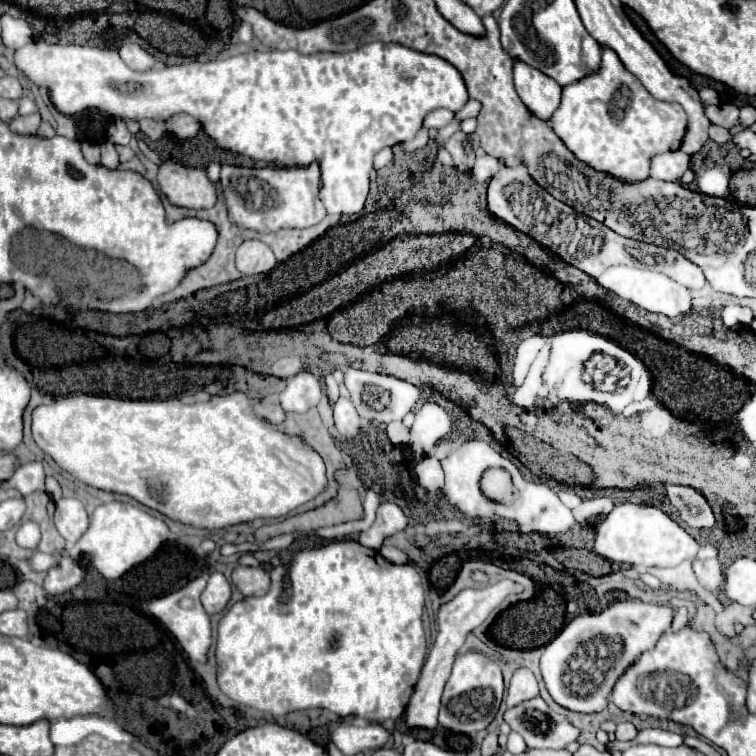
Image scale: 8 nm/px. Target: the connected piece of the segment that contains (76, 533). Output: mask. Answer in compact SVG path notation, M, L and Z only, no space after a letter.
M59 499L53 521L61 537L69 543L75 543L89 527L85 505L79 499Z

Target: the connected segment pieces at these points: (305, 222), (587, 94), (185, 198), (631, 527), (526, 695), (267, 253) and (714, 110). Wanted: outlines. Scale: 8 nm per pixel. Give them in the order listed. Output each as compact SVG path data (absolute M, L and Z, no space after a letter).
M318 162L291 169L245 169L235 165L223 165L219 187L225 197L229 221L233 221L241 229L251 229L257 233L273 233L277 229L293 227L303 229L319 223L325 217L325 209L319 201L321 172Z
M603 47L597 73L563 87L561 103L549 119L549 125L553 125L553 131L575 157L593 169L611 173L623 181L643 181L649 177L651 157L679 149L687 115L677 103L657 101L641 81L625 69L617 53Z
M167 161L159 167L157 181L171 205L199 211L211 209L217 201L215 185L207 179L203 169L193 169Z
M623 503L615 505L613 511L597 525L593 551L627 567L673 567L681 561L693 559L699 551L699 543L661 509Z
M527 667L515 669L511 683L509 683L509 691L507 691L507 705L515 707L517 703L533 699L537 695L539 695L539 687L537 687L537 679L531 673L531 669Z
M251 239L237 249L235 265L243 275L259 275L259 273L269 273L277 265L277 259L263 241Z
M709 105L705 109L705 115L711 123L731 127L739 121L739 109L735 105Z

